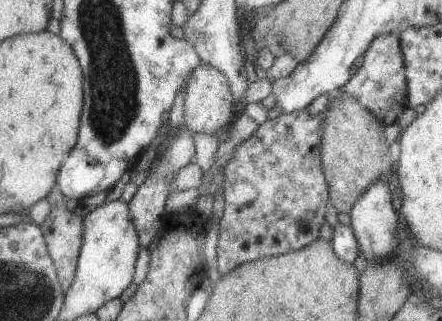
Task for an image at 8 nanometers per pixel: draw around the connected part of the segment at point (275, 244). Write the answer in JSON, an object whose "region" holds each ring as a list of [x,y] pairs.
{"region":[[[307,108],[268,119],[242,144],[224,166],[224,216],[218,236],[218,272],[225,277],[238,266],[301,250],[321,238],[321,227],[329,207],[329,188],[320,160],[320,132],[324,113],[312,116]]]}

